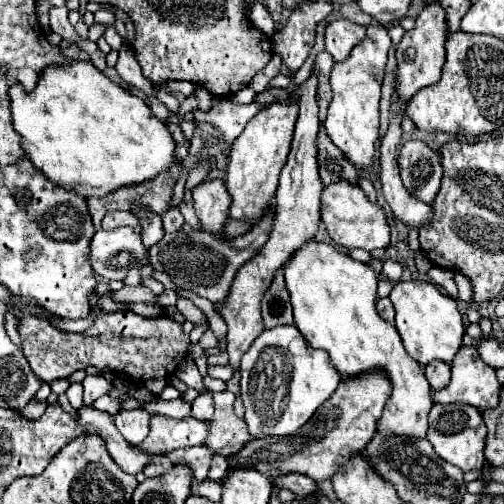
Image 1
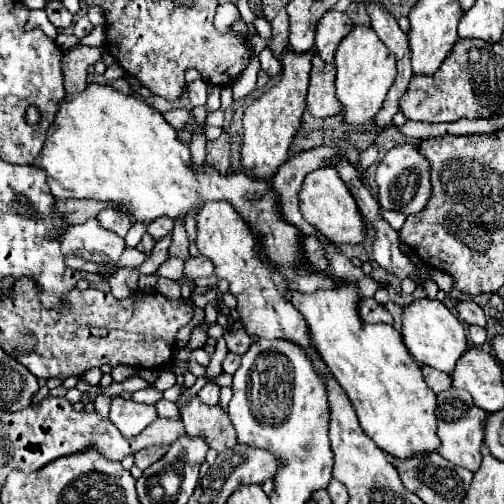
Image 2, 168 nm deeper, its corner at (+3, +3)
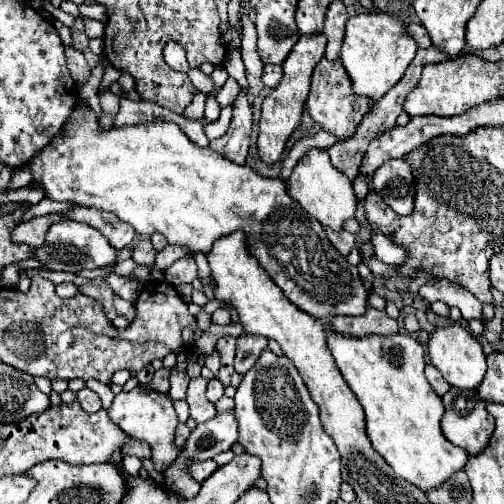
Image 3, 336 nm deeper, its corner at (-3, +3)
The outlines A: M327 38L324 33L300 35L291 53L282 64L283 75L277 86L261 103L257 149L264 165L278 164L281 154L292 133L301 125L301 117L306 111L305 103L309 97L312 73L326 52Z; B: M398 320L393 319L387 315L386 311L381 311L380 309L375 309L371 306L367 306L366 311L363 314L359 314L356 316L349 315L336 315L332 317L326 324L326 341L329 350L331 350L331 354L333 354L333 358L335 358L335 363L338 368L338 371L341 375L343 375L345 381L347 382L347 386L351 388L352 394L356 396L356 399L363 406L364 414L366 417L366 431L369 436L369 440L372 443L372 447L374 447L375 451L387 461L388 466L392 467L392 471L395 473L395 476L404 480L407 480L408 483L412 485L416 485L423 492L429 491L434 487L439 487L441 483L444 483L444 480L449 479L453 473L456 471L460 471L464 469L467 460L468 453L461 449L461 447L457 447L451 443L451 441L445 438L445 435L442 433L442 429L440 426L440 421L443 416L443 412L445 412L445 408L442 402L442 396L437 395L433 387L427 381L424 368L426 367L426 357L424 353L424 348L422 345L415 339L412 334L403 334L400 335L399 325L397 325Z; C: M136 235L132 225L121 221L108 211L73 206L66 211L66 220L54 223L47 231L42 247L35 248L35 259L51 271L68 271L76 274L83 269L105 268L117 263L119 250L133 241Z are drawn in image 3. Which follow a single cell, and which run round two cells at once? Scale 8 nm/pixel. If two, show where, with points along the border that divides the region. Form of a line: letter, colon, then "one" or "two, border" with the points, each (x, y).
A: one
B: two, border (328, 322), (336, 331), (354, 336), (362, 336), (369, 333), (381, 335), (397, 333)
C: two, border (66, 220), (78, 220), (94, 226), (118, 250)

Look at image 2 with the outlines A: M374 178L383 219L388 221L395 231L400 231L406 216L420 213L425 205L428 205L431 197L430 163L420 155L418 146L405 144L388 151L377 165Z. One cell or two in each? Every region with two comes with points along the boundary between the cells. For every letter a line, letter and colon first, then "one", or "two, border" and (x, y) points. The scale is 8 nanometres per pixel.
A: two, border (382, 209), (398, 210), (406, 215)

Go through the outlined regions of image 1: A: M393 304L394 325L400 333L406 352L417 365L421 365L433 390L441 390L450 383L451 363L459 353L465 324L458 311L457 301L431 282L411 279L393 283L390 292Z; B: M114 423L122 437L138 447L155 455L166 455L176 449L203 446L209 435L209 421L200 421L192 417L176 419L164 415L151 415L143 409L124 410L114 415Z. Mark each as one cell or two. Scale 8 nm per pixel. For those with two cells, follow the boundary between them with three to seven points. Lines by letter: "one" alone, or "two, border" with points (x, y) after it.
A: two, border (450, 364), (443, 360), (433, 360), (423, 368)
B: two, border (151, 415), (147, 435), (138, 446)

